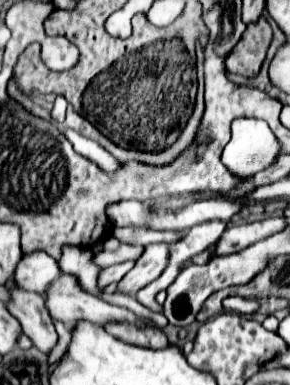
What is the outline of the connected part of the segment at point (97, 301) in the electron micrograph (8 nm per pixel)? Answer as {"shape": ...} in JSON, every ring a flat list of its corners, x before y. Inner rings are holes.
{"shape":[[60,274,60,276,54,280,54,284,50,284,50,290,46,292,46,308,48,308,52,320,64,322,64,326,70,328,70,330,72,330,80,320,88,320,88,322,92,322,92,324,96,324,96,326,104,326,104,324,114,322,114,320,128,320,128,322,134,322,134,324,138,324,138,326,144,326,144,324,154,326,150,320,144,320,144,318,132,314,132,312,126,310,126,308,108,304,108,302,104,302,102,298,98,298,98,296,86,292,86,290,78,284,78,280,76,280,74,276,70,276,70,274]]}

